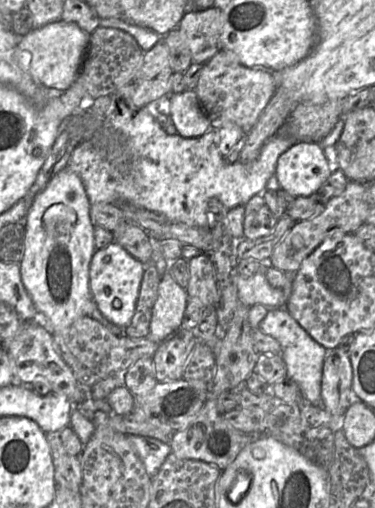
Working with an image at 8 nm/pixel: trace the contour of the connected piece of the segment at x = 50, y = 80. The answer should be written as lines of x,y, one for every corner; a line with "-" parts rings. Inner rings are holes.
63,21
35,28
19,38
19,48
30,53
28,72
32,79
46,88
66,91
75,82
85,56
90,34
75,23

